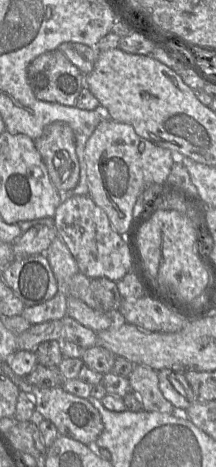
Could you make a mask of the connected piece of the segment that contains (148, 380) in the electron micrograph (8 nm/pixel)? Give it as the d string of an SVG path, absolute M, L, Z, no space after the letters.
M134 364L128 381L132 392L139 396L144 411L164 414L177 412L160 391L158 372L156 370L144 365Z

